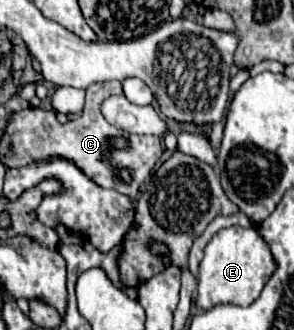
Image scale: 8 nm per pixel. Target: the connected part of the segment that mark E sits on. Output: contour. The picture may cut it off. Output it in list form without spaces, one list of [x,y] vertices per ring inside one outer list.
[[[242,226],[222,228],[208,242],[204,258],[200,262],[196,306],[200,310],[210,310],[218,304],[248,306],[260,296],[264,284],[274,274],[274,270],[276,264],[270,254],[270,248],[256,228],[242,228]]]

